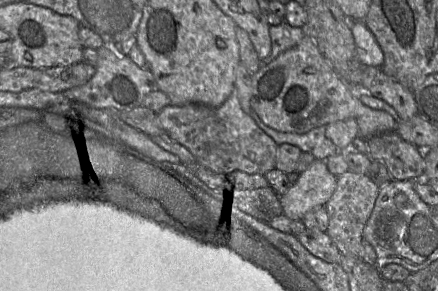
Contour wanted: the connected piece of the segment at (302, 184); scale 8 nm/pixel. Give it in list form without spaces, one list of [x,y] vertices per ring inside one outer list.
[[[315,159],[298,180],[280,196],[283,213],[290,219],[301,220],[310,210],[325,206],[337,184],[337,176],[327,167],[325,160]]]

